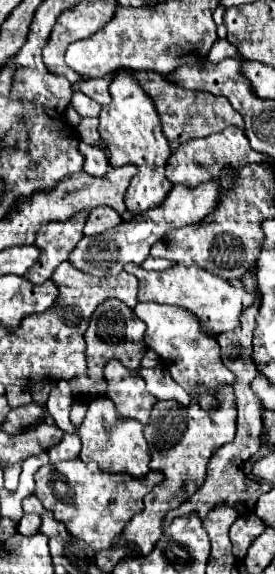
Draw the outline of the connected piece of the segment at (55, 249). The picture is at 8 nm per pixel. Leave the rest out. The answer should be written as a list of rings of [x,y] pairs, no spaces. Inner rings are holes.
[[[87,212],[67,220],[67,222],[49,222],[39,228],[35,246],[39,246],[41,256],[35,266],[27,272],[27,280],[33,284],[43,284],[51,278],[53,270],[67,260],[75,244],[83,238],[83,226],[87,220]]]

